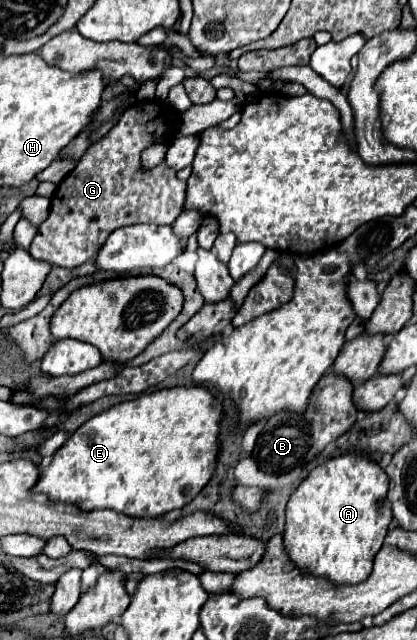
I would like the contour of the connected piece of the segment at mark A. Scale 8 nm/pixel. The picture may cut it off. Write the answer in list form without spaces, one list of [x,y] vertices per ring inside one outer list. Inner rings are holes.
[[[345,454],[311,470],[311,474],[291,494],[287,504],[283,544],[285,552],[289,554],[289,560],[301,572],[305,574],[311,572],[311,576],[327,578],[337,586],[365,582],[365,578],[369,578],[369,572],[373,568],[373,558],[383,546],[383,538],[387,536],[387,528],[393,520],[387,502],[387,488],[389,488],[387,474],[365,456]]]

